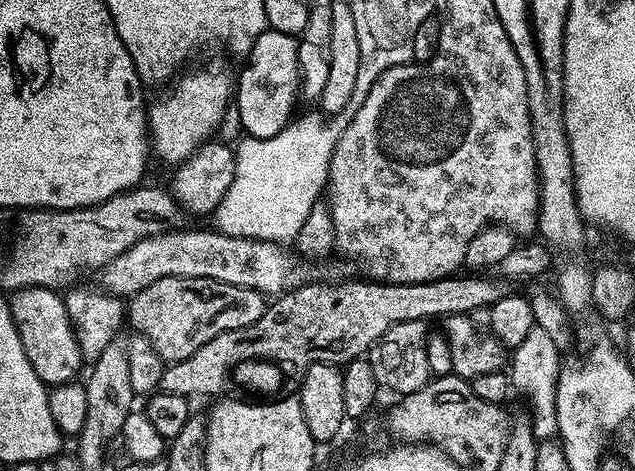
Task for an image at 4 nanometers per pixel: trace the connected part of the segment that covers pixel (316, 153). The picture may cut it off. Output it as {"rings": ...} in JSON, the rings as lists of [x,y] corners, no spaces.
{"rings":[[[322,112],[307,113],[304,117],[296,116],[281,132],[272,137],[244,136],[238,142],[235,152],[236,173],[232,185],[225,191],[218,209],[213,213],[218,232],[234,237],[252,237],[262,241],[276,243],[294,242],[301,231],[301,223],[305,223],[305,215],[320,200],[322,191],[329,181],[331,156],[335,150],[336,130],[331,130],[323,120]]]}

